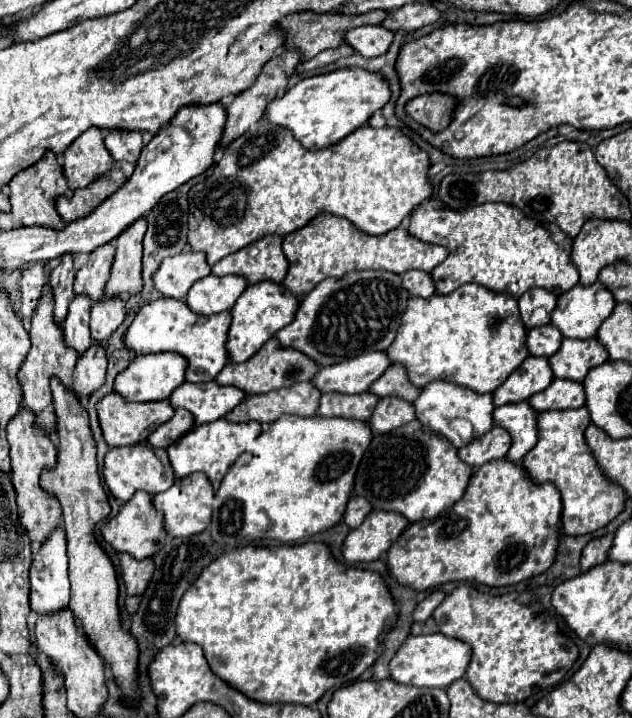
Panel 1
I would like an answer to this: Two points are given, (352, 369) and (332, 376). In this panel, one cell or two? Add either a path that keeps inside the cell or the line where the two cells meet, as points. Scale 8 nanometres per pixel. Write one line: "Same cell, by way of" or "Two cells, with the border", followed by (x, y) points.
Same cell, by way of (342, 372)

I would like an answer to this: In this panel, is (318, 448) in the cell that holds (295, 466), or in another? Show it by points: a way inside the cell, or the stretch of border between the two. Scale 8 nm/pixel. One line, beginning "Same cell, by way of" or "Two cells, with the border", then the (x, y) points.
Same cell, by way of (307, 456)

